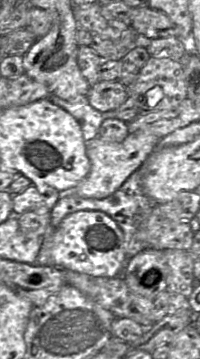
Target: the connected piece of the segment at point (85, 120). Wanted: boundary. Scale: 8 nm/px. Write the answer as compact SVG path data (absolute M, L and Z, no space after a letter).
M50 95L48 100L66 110L79 122L85 142L99 136L99 128L106 118L90 105L86 96L77 95L65 100L56 95Z

